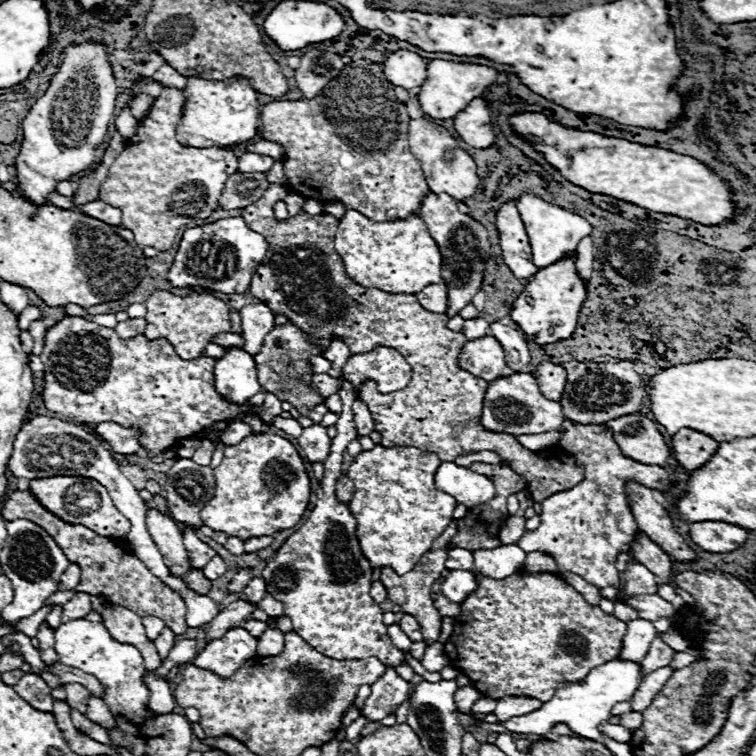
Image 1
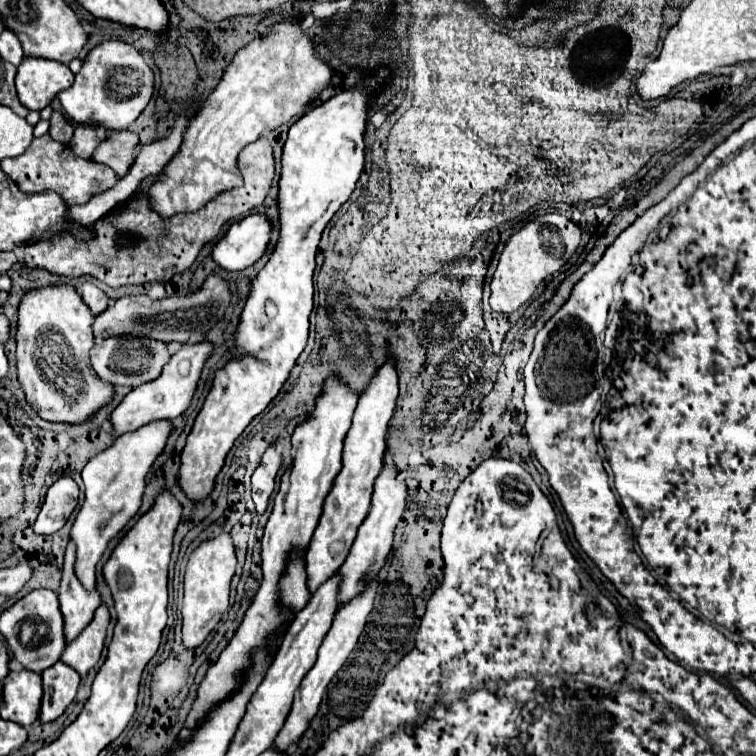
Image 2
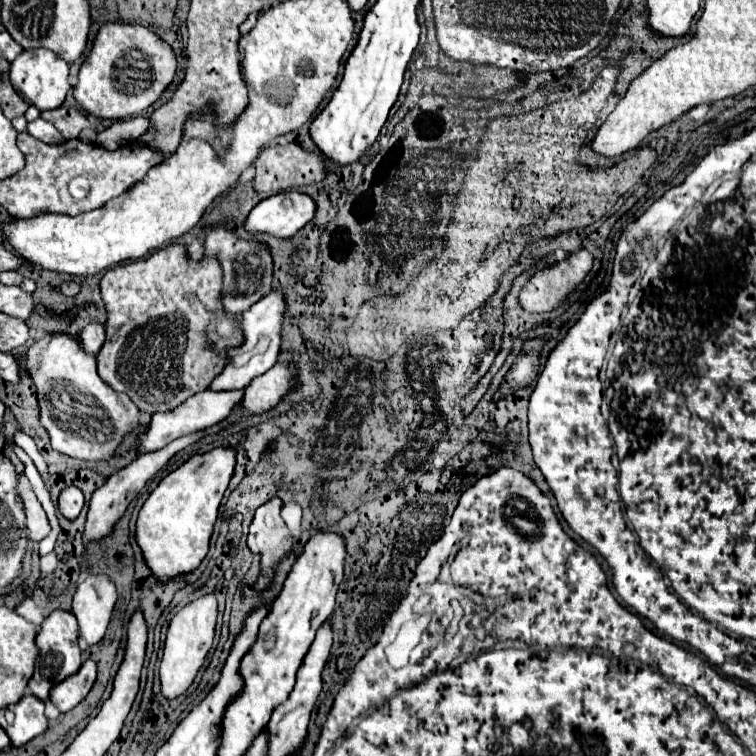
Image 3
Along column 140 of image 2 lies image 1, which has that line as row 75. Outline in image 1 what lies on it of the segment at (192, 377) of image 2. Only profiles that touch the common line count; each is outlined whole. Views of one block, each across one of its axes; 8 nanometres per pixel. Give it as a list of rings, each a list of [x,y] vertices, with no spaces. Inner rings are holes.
[[[398,50],[380,64],[384,76],[400,88],[418,88],[426,80],[426,66],[422,58],[410,50]]]

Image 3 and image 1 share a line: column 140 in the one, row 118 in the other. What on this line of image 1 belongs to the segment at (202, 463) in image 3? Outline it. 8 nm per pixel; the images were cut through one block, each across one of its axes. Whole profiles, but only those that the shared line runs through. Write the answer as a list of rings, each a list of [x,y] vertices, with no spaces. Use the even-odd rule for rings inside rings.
[[[518,112],[510,116],[508,124],[514,132],[528,134],[536,152],[542,152],[546,162],[568,182],[592,194],[606,194],[652,212],[674,214],[706,226],[732,218],[734,202],[730,200],[730,188],[710,168],[690,156],[570,128],[548,120],[542,112]]]

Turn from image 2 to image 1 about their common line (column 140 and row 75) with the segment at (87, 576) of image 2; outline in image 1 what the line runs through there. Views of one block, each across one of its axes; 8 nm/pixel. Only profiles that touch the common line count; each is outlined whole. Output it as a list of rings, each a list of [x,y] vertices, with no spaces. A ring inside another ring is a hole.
[[[432,60],[428,66],[428,78],[426,84],[422,84],[418,92],[418,102],[420,108],[436,118],[436,120],[450,120],[454,118],[466,104],[474,98],[478,98],[486,86],[492,84],[504,84],[506,76],[498,74],[496,70],[488,66],[472,66],[472,64],[458,64],[458,62],[446,62],[446,60]]]

